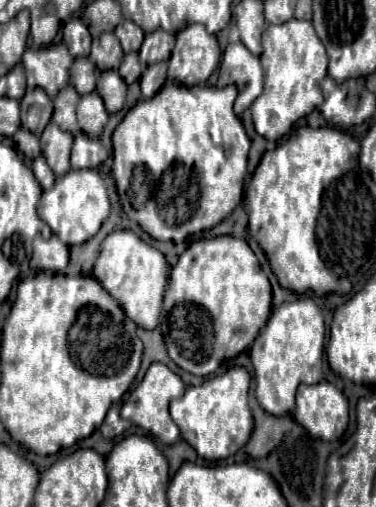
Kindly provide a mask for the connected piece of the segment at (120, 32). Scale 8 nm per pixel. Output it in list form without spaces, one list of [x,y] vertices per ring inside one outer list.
[[[133,21],[119,23],[119,27],[115,27],[115,35],[121,41],[121,47],[123,47],[125,53],[139,51],[139,47],[143,43],[143,37],[145,37],[143,31],[141,31],[141,27],[137,27]]]

